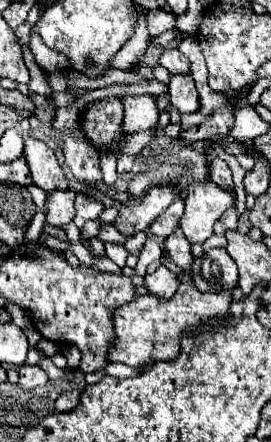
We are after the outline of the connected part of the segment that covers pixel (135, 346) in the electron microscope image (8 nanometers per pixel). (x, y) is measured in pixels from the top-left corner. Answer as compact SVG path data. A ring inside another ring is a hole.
M181 282L171 302L139 296L115 310L115 340L109 344L107 362L121 362L133 368L167 362L179 354L179 338L183 332L199 328L209 318L223 318L223 314L229 310L229 304L231 292L199 292L193 282Z

